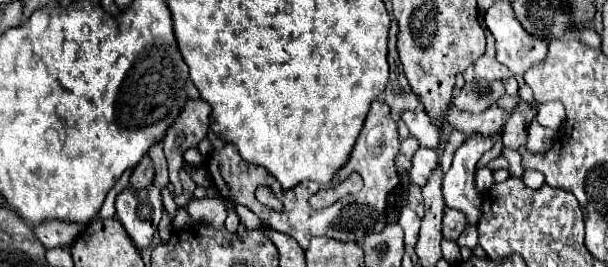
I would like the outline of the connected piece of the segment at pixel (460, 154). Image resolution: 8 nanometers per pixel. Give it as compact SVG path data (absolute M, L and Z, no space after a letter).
M472 133L454 153L454 161L452 161L452 169L444 175L444 181L442 181L442 191L444 191L444 201L448 207L452 209L458 209L466 215L468 219L468 225L476 225L478 219L480 219L480 205L482 205L482 199L480 199L480 193L476 191L476 187L472 187L474 183L474 169L476 169L476 163L480 161L480 157L492 149L492 137L486 137L482 133Z

